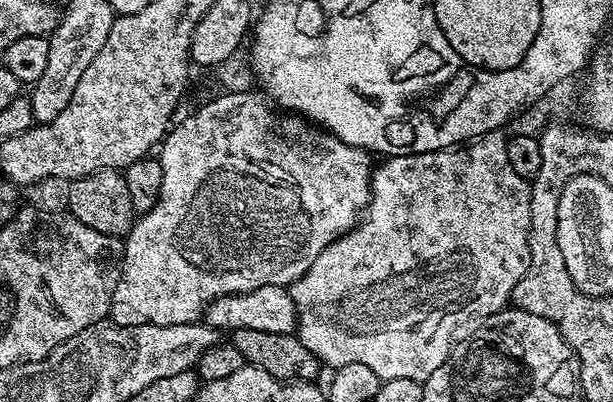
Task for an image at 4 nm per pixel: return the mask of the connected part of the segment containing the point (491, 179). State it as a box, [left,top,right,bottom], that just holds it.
[288,131,531,382]

